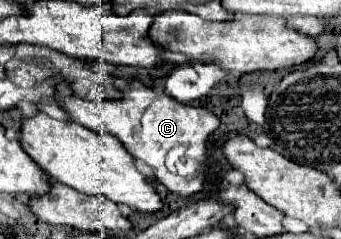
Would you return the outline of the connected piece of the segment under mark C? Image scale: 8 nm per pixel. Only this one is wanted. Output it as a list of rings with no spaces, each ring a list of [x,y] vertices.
[[[61,83],[57,87],[57,97],[61,101],[61,107],[69,111],[75,123],[117,137],[135,159],[153,167],[157,179],[171,193],[191,197],[203,189],[207,165],[207,141],[221,125],[219,117],[215,117],[205,107],[191,107],[177,103],[163,91],[149,89],[141,83],[131,83],[129,89],[123,91],[123,99],[119,101],[91,103],[71,97],[67,83]]]

